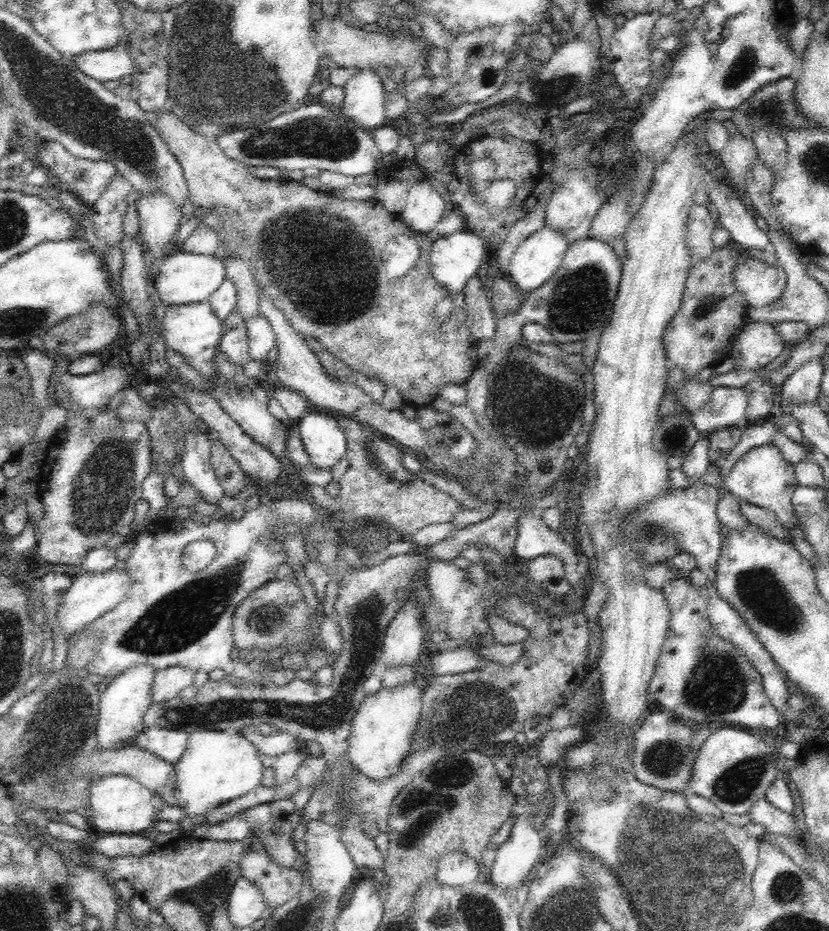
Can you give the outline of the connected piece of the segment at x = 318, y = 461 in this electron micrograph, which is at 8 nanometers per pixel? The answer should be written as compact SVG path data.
M304 414L296 422L310 462L320 469L331 469L345 456L347 438L338 421L324 414Z

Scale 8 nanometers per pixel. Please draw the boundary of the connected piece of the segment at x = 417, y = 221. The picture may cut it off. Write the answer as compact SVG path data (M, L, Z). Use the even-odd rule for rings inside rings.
M427 177L416 181L407 194L401 219L412 233L427 233L435 230L435 226L444 216L444 198L435 189L436 184Z

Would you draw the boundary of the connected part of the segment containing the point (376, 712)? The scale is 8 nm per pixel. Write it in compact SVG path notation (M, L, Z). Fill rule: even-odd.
M410 682L400 688L382 686L379 691L367 695L354 715L347 738L347 755L354 769L376 781L398 772L421 717L423 693L414 682Z

